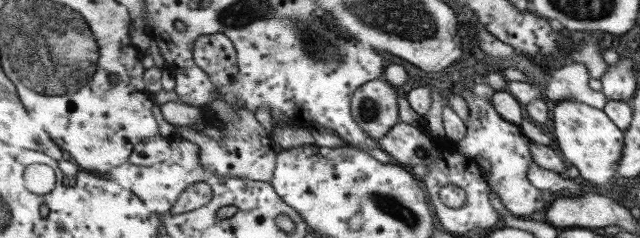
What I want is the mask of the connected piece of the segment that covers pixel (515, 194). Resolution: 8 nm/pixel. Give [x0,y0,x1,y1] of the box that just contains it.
[459,88,546,216]

